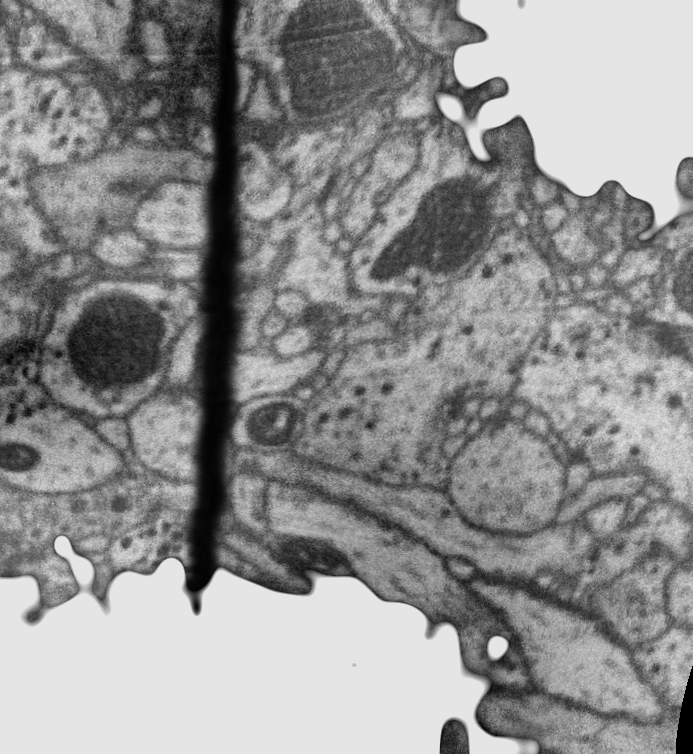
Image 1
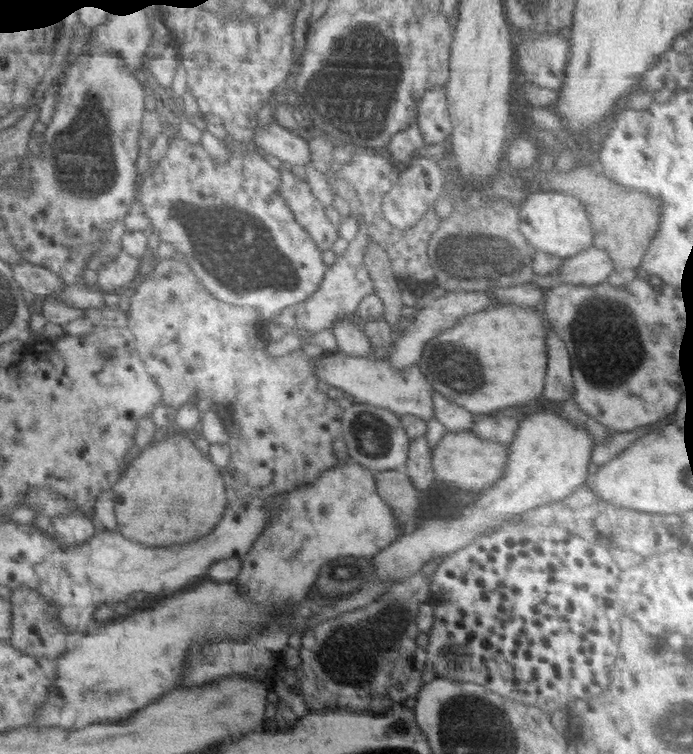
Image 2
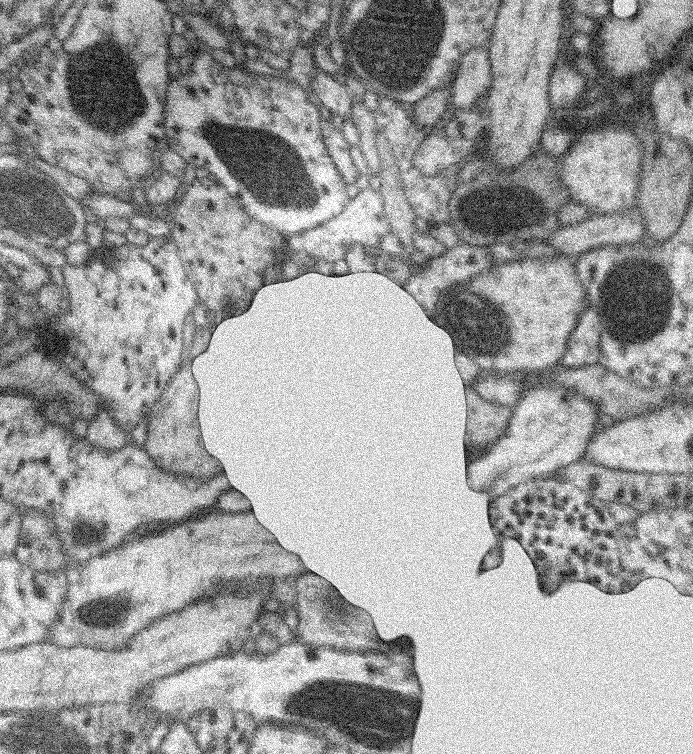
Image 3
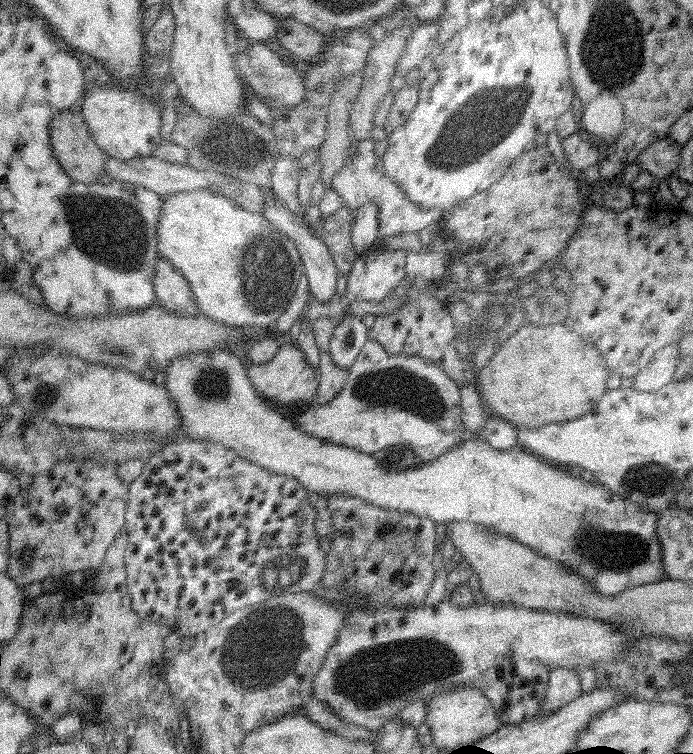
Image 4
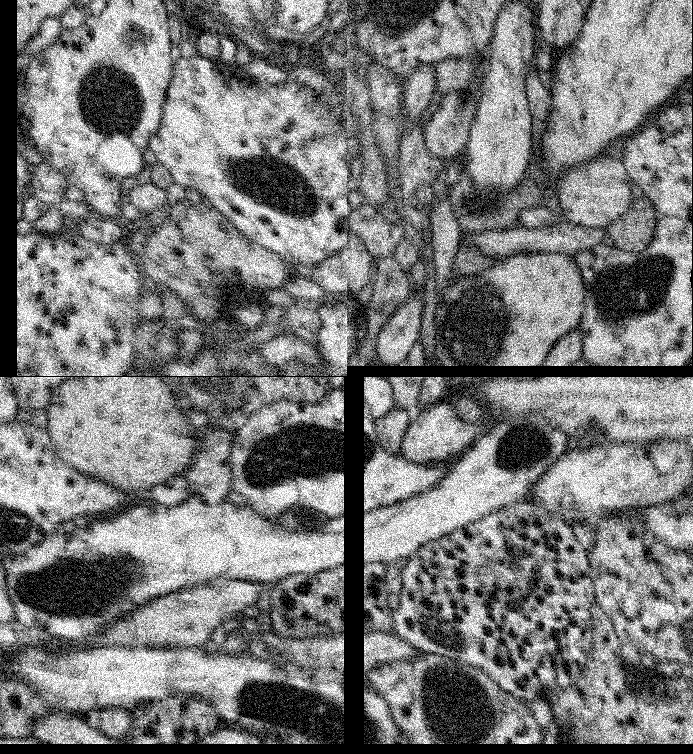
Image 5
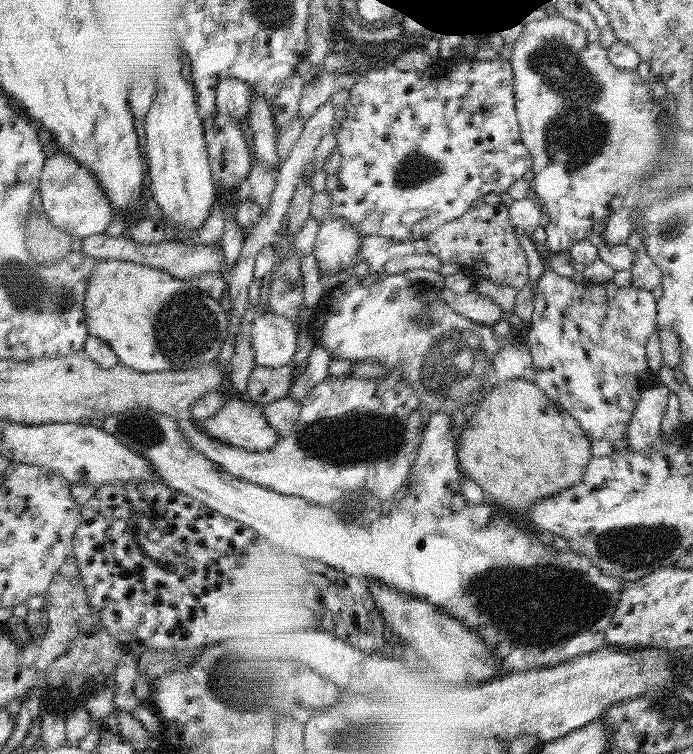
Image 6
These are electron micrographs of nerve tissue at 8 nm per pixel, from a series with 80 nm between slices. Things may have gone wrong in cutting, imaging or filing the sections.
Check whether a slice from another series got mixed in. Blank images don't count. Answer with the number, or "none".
none

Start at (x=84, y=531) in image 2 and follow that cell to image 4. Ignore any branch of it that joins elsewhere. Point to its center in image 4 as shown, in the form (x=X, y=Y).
(x=658, y=371)

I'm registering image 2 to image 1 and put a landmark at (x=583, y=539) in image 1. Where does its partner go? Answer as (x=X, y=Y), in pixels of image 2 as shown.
(x=98, y=558)

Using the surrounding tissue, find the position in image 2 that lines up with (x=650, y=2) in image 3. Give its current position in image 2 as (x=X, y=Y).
(x=590, y=74)

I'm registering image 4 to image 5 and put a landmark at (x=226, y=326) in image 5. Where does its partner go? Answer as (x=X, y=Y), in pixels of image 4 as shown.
(x=491, y=278)

